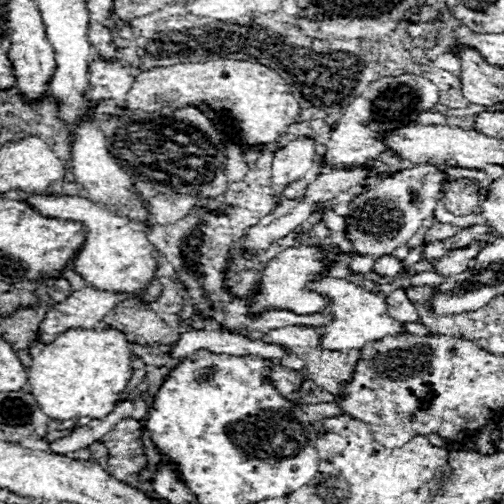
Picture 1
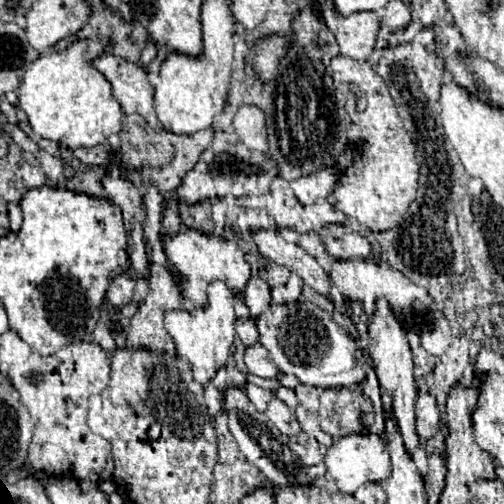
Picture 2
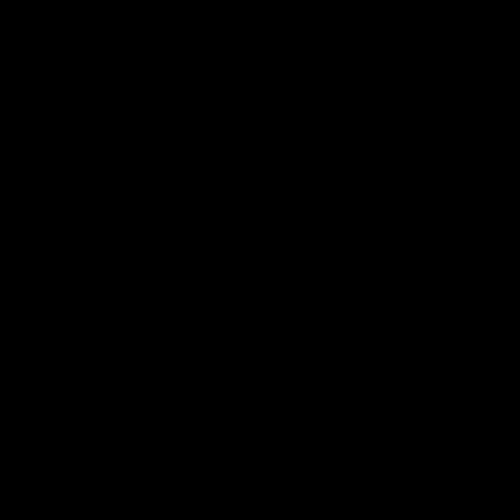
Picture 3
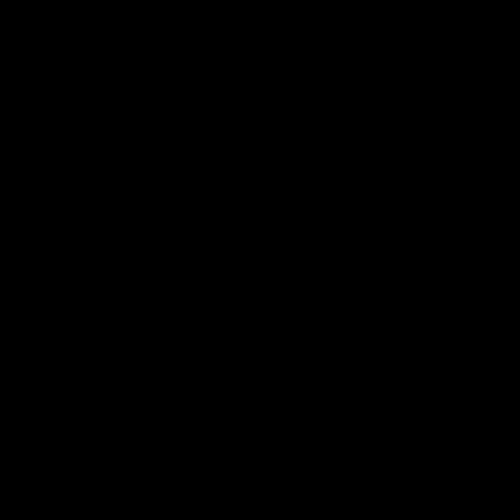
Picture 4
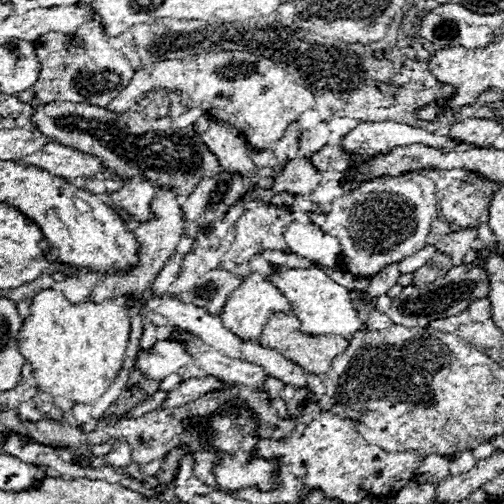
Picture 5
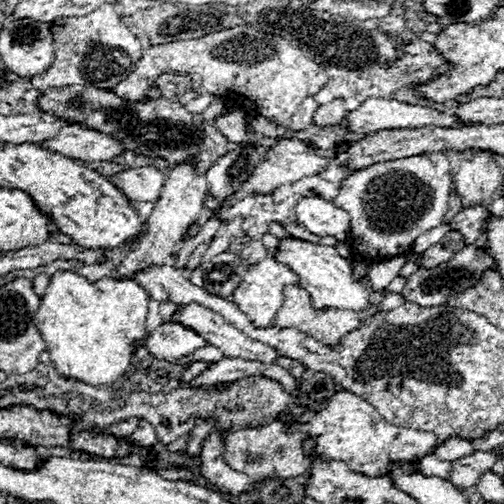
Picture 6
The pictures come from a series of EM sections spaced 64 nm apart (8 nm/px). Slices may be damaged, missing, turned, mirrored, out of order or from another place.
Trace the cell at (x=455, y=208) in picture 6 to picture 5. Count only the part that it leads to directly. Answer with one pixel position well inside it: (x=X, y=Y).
(x=440, y=229)

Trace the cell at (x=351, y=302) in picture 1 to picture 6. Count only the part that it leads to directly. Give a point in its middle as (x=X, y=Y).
(x=320, y=271)

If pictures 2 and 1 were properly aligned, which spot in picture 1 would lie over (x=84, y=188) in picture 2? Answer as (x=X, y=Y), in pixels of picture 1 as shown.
(x=167, y=381)

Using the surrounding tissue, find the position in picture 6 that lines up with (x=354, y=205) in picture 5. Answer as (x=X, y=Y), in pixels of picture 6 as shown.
(x=368, y=183)

